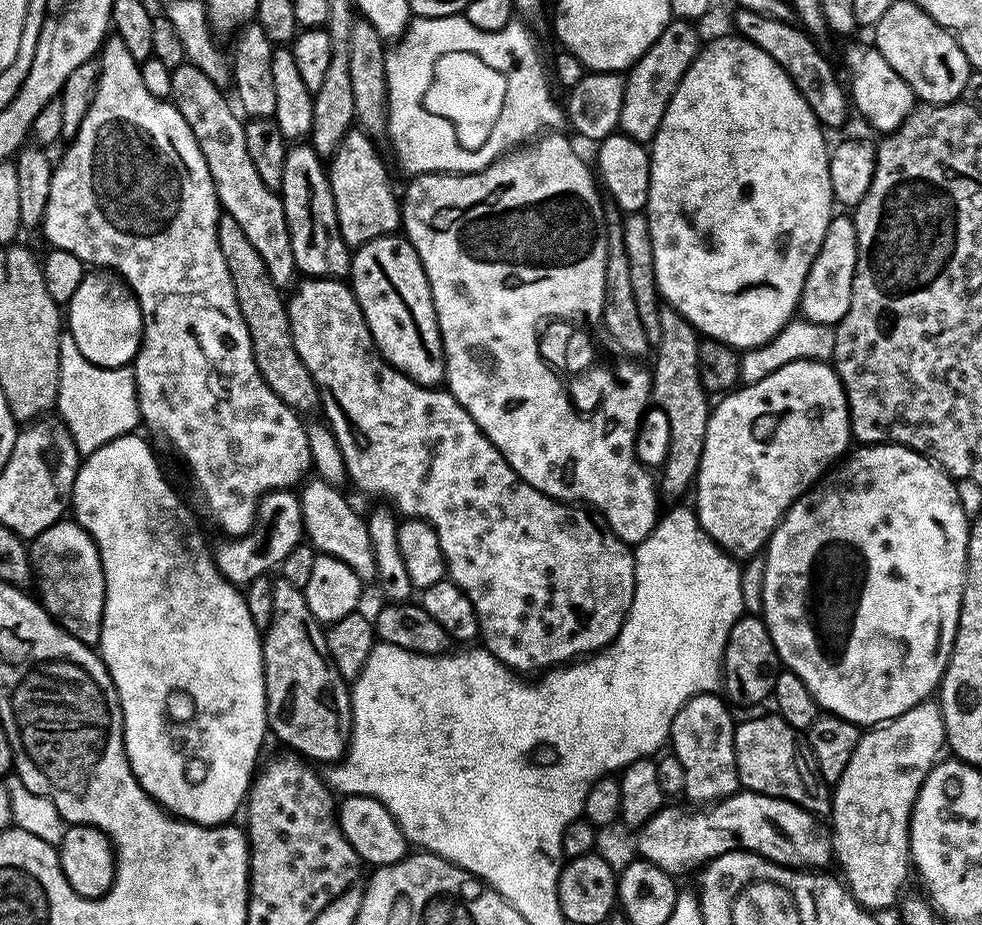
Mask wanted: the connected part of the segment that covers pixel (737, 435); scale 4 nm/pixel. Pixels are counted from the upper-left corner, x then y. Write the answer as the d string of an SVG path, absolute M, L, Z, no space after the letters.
M799 360L790 362L790 366L782 366L782 370L774 370L770 378L762 378L762 382L744 384L735 390L727 393L720 405L711 409L706 426L706 442L702 446L702 462L694 481L694 496L696 492L696 504L694 511L700 520L700 528L713 540L723 552L735 558L737 561L744 562L749 558L765 551L768 539L772 536L772 531L780 524L784 513L788 507L800 497L803 492L808 491L829 468L833 467L849 451L852 439L852 419L848 413L848 403L842 382L838 378L836 369L831 363L819 360Z

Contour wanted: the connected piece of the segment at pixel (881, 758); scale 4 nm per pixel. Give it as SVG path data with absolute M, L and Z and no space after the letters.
M929 698L906 710L906 714L898 714L898 718L869 727L861 735L846 770L842 770L842 778L835 784L832 792L832 848L835 863L840 863L840 868L844 871L843 883L864 908L888 908L901 899L900 891L908 880L908 872L910 876L908 823L912 817L912 807L928 771L941 759L940 751L945 751L945 748L942 710L935 699Z

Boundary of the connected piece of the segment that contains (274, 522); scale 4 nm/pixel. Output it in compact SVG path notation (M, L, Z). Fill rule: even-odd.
M292 490L265 492L256 508L256 521L252 524L251 532L225 539L225 544L214 548L216 568L232 584L246 586L254 578L271 573L271 568L272 571L279 569L286 554L290 554L290 550L294 550L294 546L301 544L304 539L304 519L299 495Z

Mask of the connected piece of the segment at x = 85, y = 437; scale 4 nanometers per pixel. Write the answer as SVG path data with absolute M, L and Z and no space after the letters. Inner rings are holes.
M67 334L60 338L60 389L56 408L82 458L114 438L135 433L139 429L136 427L142 424L135 371L128 366L103 368L90 362L82 350L78 350L74 338Z

